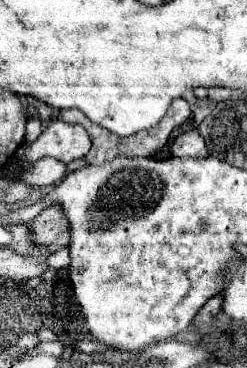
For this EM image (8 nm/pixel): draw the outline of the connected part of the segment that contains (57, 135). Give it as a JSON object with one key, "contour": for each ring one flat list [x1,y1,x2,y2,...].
{"contour":[[50,120,44,128,44,132,38,136,36,142,26,146,24,150,18,150,16,156,20,160,36,162,40,158,56,158,64,164,84,158,90,150,90,138,88,132,78,124,66,124,62,120]]}

